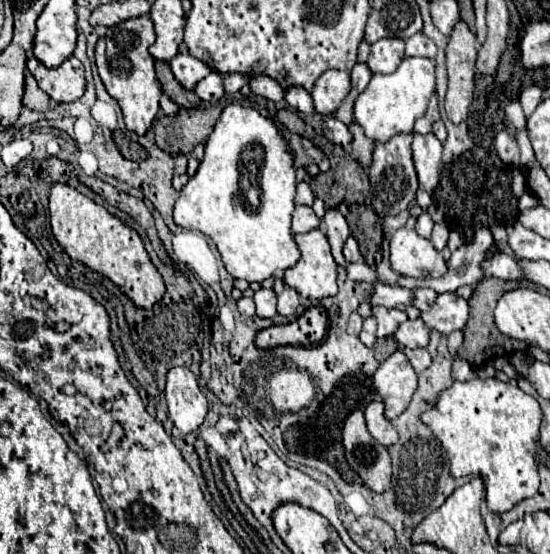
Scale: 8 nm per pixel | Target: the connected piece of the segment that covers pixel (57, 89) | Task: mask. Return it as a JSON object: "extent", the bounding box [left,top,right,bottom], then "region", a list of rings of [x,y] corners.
{"extent":[28,55,84,103],"region":[[[34,55],[28,59],[28,69],[36,77],[38,87],[56,103],[70,103],[84,95],[84,65],[72,55],[60,67],[48,69]]]}

